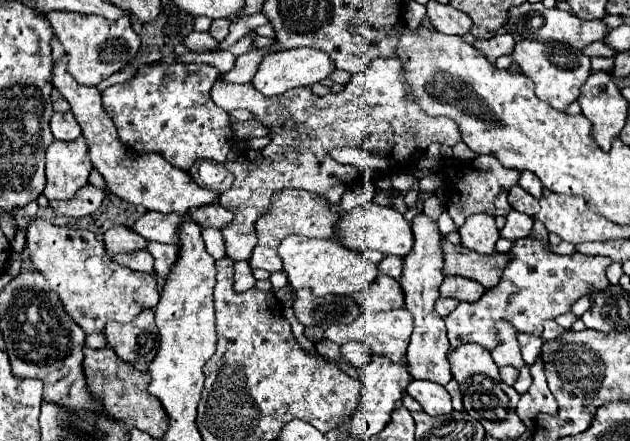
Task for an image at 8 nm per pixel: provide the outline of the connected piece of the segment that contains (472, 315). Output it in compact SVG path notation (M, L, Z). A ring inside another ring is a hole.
M534 220L534 230L530 238L516 240L512 252L514 258L504 270L504 276L498 286L488 288L484 296L474 304L458 304L458 308L444 318L448 328L450 350L476 342L482 344L488 352L498 344L494 334L494 322L508 320L518 332L528 332L534 336L542 334L544 320L552 320L560 314L566 314L570 306L584 294L592 290L604 290L608 278L604 274L606 266L612 262L606 256L584 256L574 252L570 256L560 256L548 250L548 230L542 222Z

